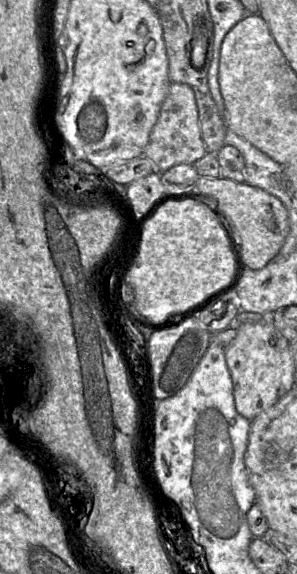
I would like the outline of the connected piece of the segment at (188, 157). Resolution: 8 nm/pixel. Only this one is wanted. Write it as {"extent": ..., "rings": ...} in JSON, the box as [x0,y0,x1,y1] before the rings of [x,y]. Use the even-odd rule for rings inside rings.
{"extent":[144,82,206,172],"rings":[[[171,82],[159,118],[150,133],[144,156],[154,162],[158,171],[165,172],[178,164],[194,164],[206,153],[194,91],[188,84]]]}

